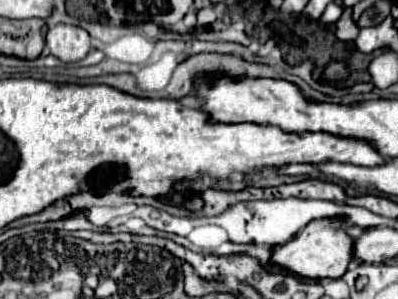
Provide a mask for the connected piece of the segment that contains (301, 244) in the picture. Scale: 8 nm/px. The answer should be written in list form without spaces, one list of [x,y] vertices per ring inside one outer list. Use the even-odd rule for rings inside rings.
[[[316,219],[304,227],[292,241],[274,247],[272,263],[286,267],[308,279],[338,279],[348,271],[348,265],[354,261],[354,237],[348,235],[344,219]]]

